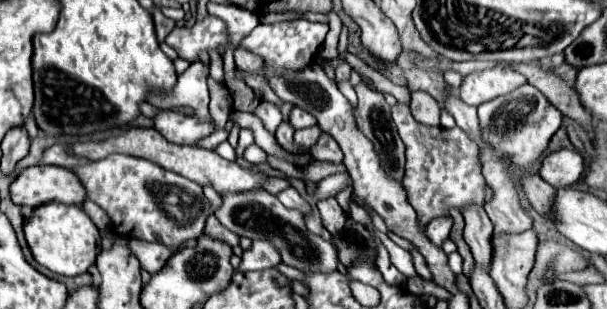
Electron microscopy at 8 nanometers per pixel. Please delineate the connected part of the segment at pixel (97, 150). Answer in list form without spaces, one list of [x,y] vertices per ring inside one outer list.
[[[130,127],[128,131],[110,137],[106,141],[88,141],[88,143],[72,143],[70,151],[74,151],[74,155],[78,157],[86,157],[90,161],[102,159],[110,153],[126,153],[132,157],[142,157],[148,159],[156,165],[160,165],[162,169],[174,171],[190,181],[204,185],[212,185],[218,193],[226,193],[226,191],[252,191],[260,187],[260,181],[264,179],[264,175],[252,175],[250,171],[242,169],[238,163],[234,161],[226,161],[222,159],[216,151],[208,151],[208,149],[198,149],[198,147],[188,147],[188,145],[174,145],[170,141],[166,141],[154,127]]]

